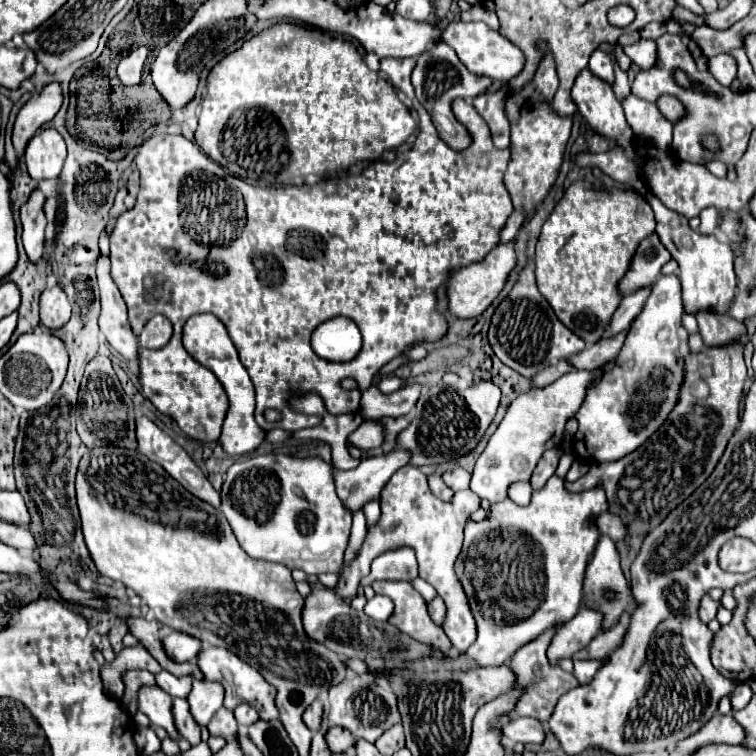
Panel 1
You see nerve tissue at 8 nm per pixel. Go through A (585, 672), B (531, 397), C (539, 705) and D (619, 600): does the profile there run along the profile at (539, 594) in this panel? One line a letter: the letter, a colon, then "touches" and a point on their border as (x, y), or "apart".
A: apart
B: touches (499, 501)
C: touches (528, 642)
D: touches (586, 566)

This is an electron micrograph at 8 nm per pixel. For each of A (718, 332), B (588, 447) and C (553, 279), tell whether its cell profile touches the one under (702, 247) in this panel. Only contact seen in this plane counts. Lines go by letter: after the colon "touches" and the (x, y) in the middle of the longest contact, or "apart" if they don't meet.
A: touches (712, 311)
B: touches (681, 291)
C: touches (652, 211)

